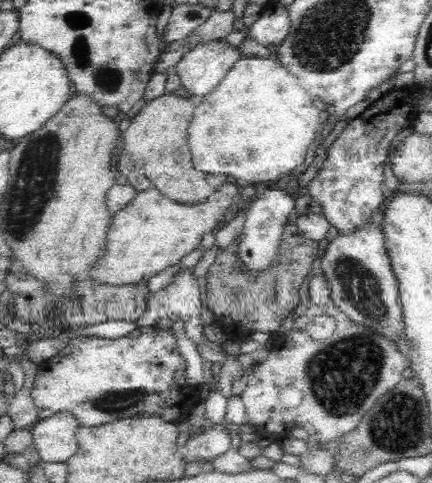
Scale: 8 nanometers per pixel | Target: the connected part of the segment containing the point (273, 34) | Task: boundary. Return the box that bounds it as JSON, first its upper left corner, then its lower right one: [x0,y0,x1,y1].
[247,3,291,47]

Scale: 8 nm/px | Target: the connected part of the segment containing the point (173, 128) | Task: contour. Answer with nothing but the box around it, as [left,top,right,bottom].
[123,94,226,203]

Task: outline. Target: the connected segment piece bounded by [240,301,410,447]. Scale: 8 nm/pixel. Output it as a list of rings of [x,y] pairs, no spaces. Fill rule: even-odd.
[[[334,302],[318,305],[318,314],[329,315],[334,320],[334,332],[330,338],[316,340],[306,329],[307,319],[299,315],[293,322],[292,329],[280,338],[280,344],[276,343],[269,351],[268,358],[252,366],[252,373],[247,376],[247,387],[240,398],[254,424],[256,434],[274,435],[280,441],[288,437],[292,429],[302,428],[308,434],[306,440],[310,447],[319,441],[334,440],[356,428],[364,413],[374,406],[374,402],[403,379],[402,372],[409,367],[410,361],[400,353],[396,340],[350,319],[350,315],[343,314]],[[286,386],[296,386],[302,392],[304,398],[300,406],[287,409],[280,404],[278,394]]]

